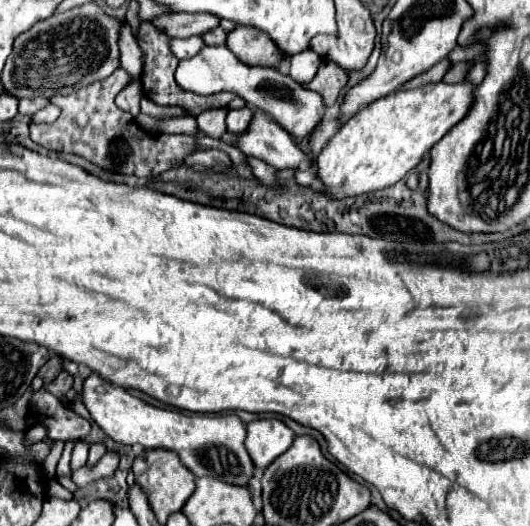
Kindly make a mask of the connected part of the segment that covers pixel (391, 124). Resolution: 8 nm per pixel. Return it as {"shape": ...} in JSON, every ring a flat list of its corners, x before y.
{"shape":[[467,79,459,83,427,83,415,89,397,89,395,93,373,101,371,105,359,109,355,117,343,123,339,133,329,141,329,145,321,151,317,159,317,175,321,183,325,185,327,193,331,197,353,197,353,195,363,195,369,191,385,189,395,185,399,179,403,179,413,167,419,165,423,155,451,129,455,127,471,109,473,97,475,97,475,85]]}

